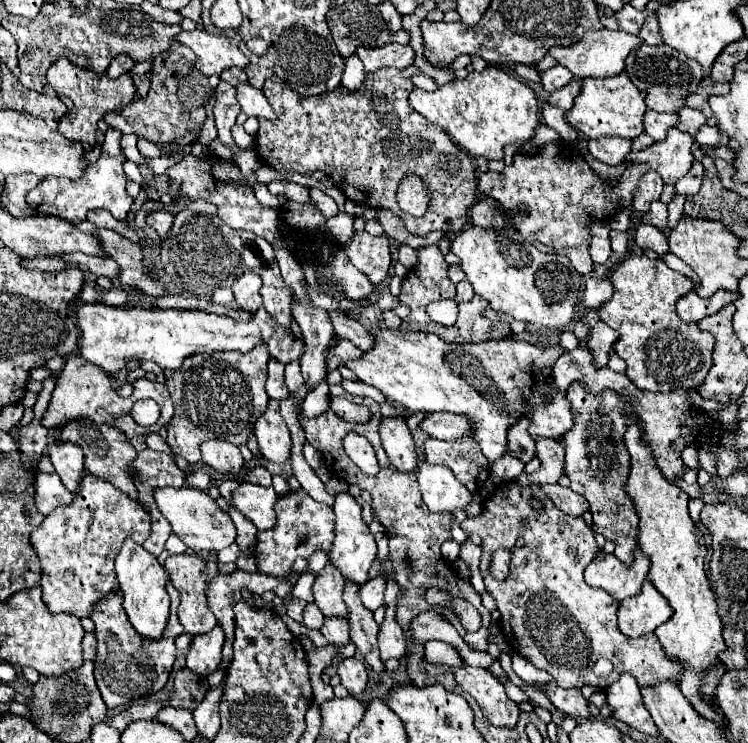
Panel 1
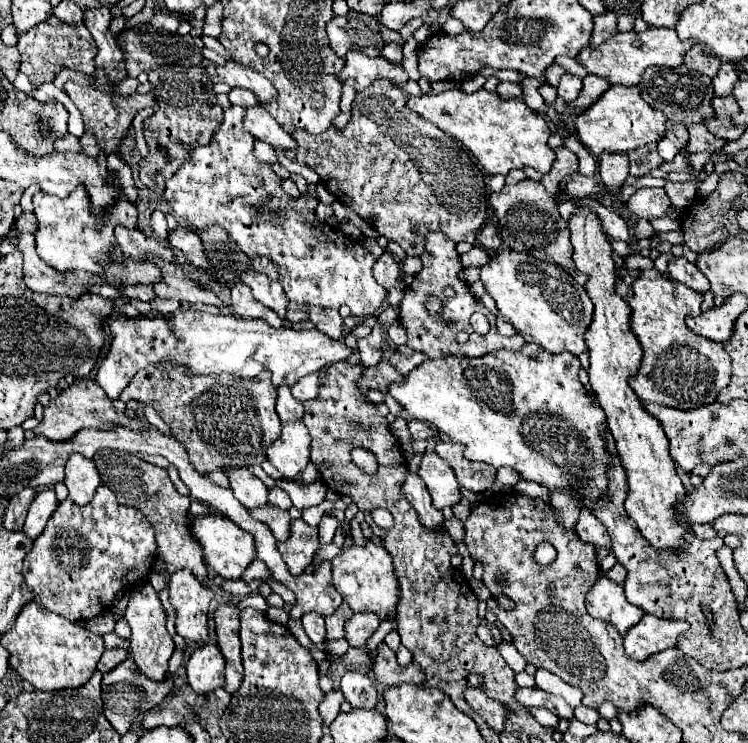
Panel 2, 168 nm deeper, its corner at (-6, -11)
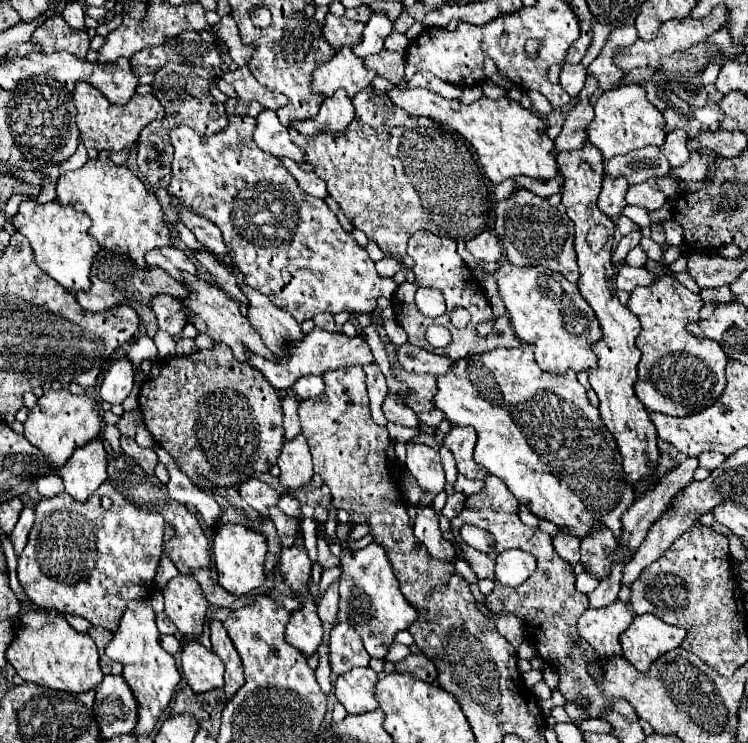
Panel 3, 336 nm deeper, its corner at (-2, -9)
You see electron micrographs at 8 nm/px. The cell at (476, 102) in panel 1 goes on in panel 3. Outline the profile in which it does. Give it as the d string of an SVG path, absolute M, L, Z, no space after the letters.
M392 88L388 90L388 98L394 102L394 106L406 110L412 116L428 116L450 124L456 132L460 132L476 148L480 164L494 184L514 176L552 180L558 174L554 142L546 136L546 124L534 112L522 108L514 100L490 100L482 96L480 100L464 106L458 100L446 100L426 88Z

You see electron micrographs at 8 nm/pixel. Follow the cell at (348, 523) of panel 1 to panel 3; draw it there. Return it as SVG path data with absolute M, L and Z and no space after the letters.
M376 542L356 552L344 550L340 554L340 566L342 576L340 576L338 622L350 622L350 626L354 626L354 630L362 636L364 648L372 658L386 658L394 642L394 636L402 630L408 630L414 618L418 618L418 612L400 594L400 586L386 558L386 552Z

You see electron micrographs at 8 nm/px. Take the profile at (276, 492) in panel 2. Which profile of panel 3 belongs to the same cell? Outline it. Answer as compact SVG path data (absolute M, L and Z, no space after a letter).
M282 494L282 498L280 498L280 502L278 502L278 508L282 510L282 512L286 512L288 516L294 516L294 518L304 518L302 516L302 512L300 512L300 502L294 498L294 496L288 496L288 494Z

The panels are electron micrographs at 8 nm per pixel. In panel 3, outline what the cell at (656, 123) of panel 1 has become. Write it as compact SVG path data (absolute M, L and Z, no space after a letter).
M674 130L674 132L668 134L666 144L660 148L662 154L668 158L668 162L670 162L672 168L682 166L682 164L688 162L690 152L688 152L688 148L686 148L686 142L688 142L686 132L682 132L682 130Z

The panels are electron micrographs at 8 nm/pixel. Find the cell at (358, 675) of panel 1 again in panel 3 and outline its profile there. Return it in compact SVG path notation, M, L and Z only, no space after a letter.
M352 668L348 674L338 676L334 684L334 694L338 702L348 710L348 714L364 714L378 708L374 698L374 686L378 682L378 674L366 668Z

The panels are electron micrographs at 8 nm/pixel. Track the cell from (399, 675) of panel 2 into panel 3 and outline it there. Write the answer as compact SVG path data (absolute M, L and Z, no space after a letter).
M410 654L408 658L396 664L396 670L414 674L424 682L436 682L436 676L438 676L434 662L430 662L430 658L426 658L424 654Z

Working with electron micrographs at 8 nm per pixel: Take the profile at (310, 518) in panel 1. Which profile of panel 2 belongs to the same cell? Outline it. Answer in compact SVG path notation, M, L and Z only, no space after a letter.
M302 518L292 520L290 538L286 542L278 542L278 552L282 554L290 574L302 574L304 568L312 562L316 550L318 550L318 528L308 526Z

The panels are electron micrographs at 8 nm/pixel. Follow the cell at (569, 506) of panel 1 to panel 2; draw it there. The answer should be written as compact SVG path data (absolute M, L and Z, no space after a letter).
M588 508L580 510L580 518L578 518L578 524L574 530L580 536L580 540L592 544L596 550L610 546L610 536L608 536L606 528L600 524L600 520Z

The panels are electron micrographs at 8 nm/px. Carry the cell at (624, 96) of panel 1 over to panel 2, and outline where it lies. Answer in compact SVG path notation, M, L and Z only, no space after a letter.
M620 84L618 86L610 86L590 108L586 108L582 114L576 116L578 138L596 156L602 154L602 152L630 152L630 150L636 150L640 146L650 144L650 142L658 142L664 136L664 132L666 132L664 124L666 124L666 116L660 110L650 108L642 100L638 86L620 86Z

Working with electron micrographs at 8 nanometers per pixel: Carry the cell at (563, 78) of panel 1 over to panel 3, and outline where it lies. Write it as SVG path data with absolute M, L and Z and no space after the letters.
M564 64L562 72L560 72L560 86L572 96L576 98L584 86L586 80L586 68L582 64Z

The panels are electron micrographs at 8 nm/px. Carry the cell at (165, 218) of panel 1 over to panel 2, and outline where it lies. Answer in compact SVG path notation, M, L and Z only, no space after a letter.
M178 226L176 230L168 232L168 246L178 254L178 256L184 256L188 262L192 262L194 266L202 266L202 268L210 268L208 260L204 258L204 252L202 252L202 242L198 238L196 232L184 228L184 226Z

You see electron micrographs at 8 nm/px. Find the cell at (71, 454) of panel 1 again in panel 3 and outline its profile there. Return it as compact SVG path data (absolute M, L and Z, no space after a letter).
M96 438L88 446L76 448L64 464L64 468L60 470L66 492L74 500L86 502L94 494L94 490L108 478L106 466L108 454L102 446L102 440Z

